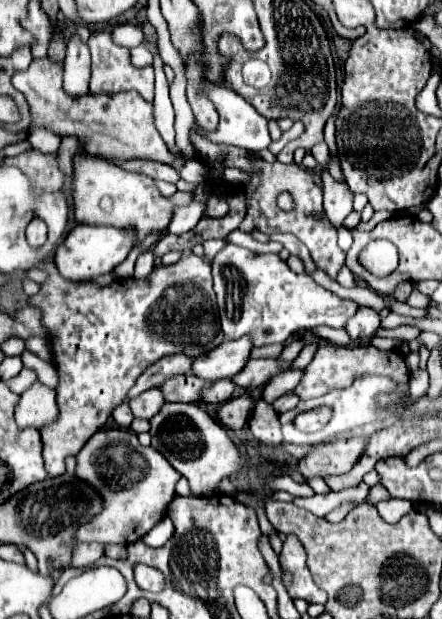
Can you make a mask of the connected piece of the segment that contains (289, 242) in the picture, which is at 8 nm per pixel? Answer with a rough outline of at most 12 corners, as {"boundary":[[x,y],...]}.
{"boundary":[[271,235],[271,241],[281,241],[291,255],[305,261],[307,271],[315,271],[309,251],[297,237]]}

